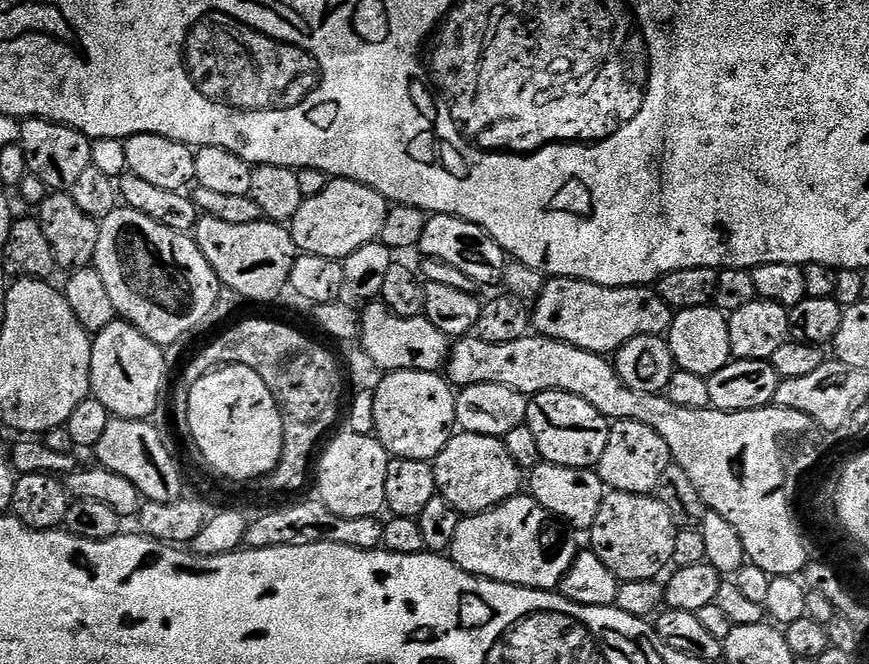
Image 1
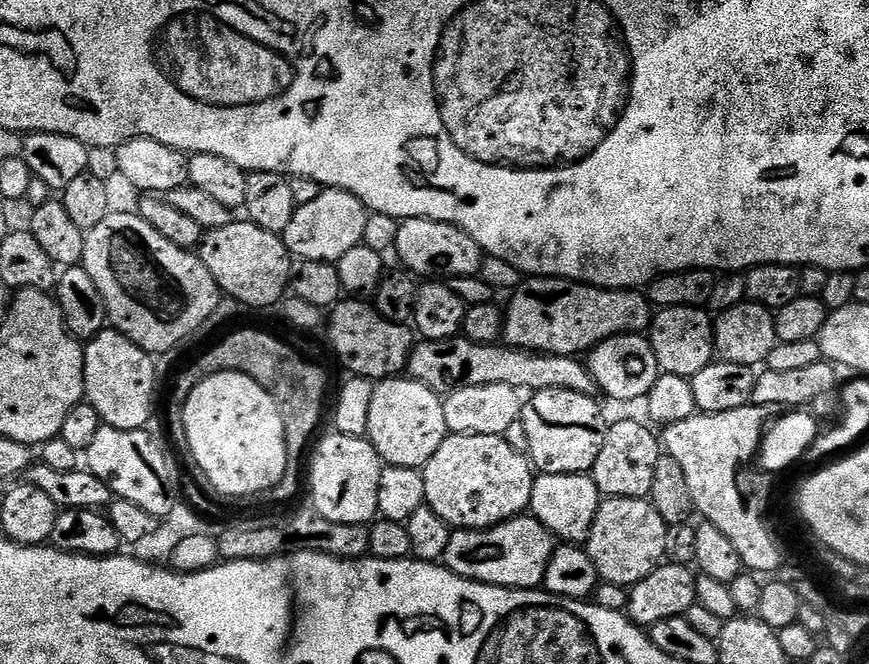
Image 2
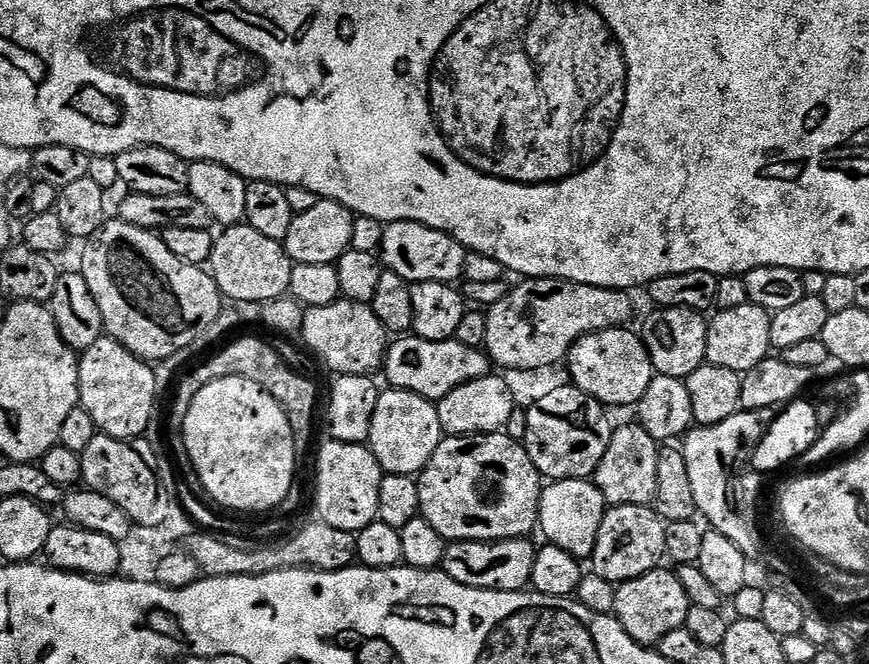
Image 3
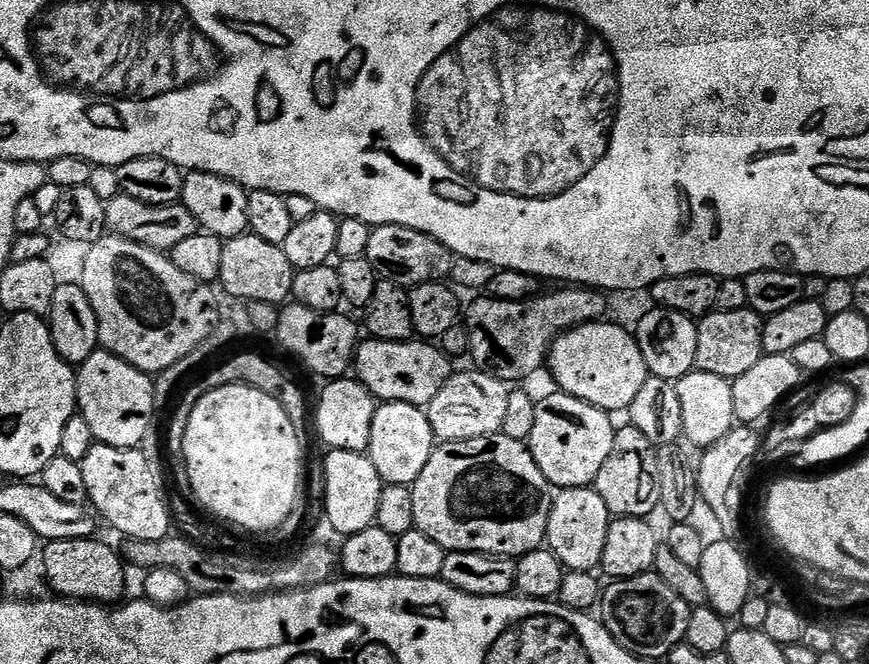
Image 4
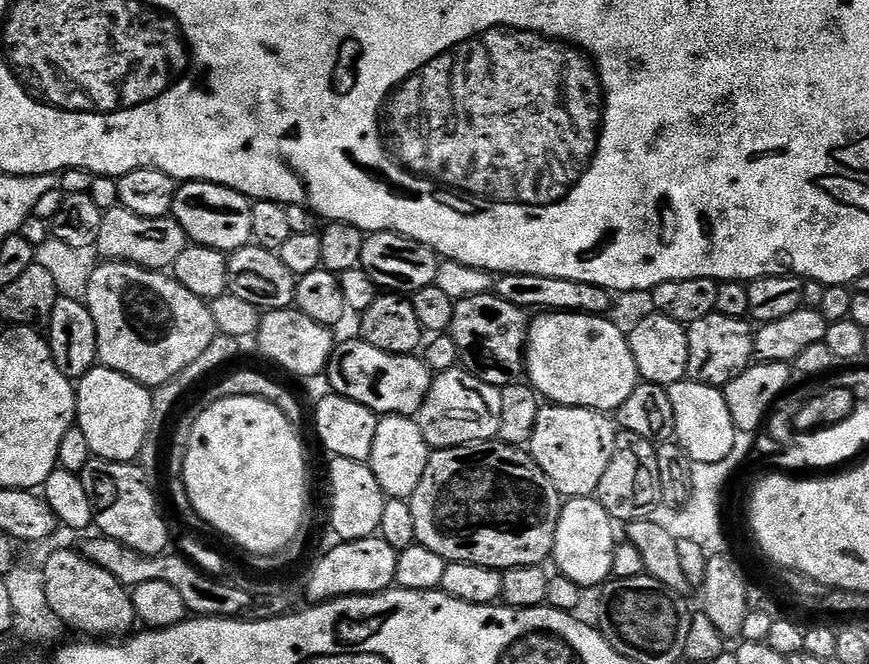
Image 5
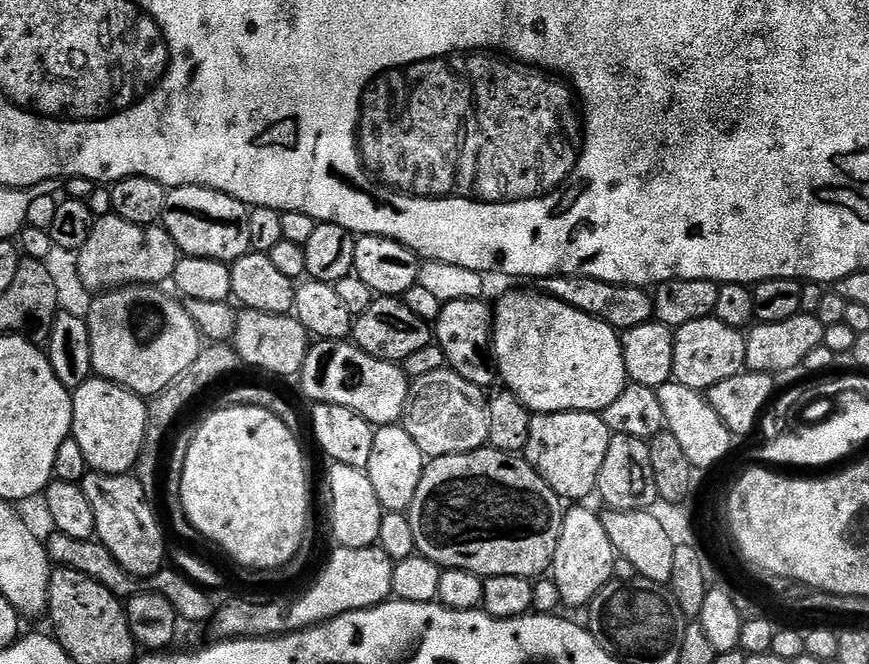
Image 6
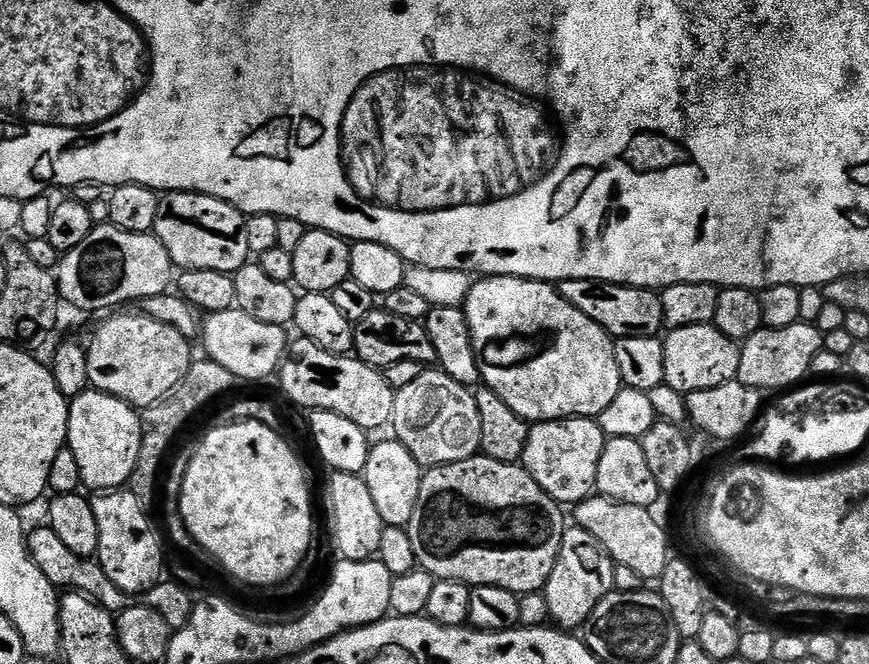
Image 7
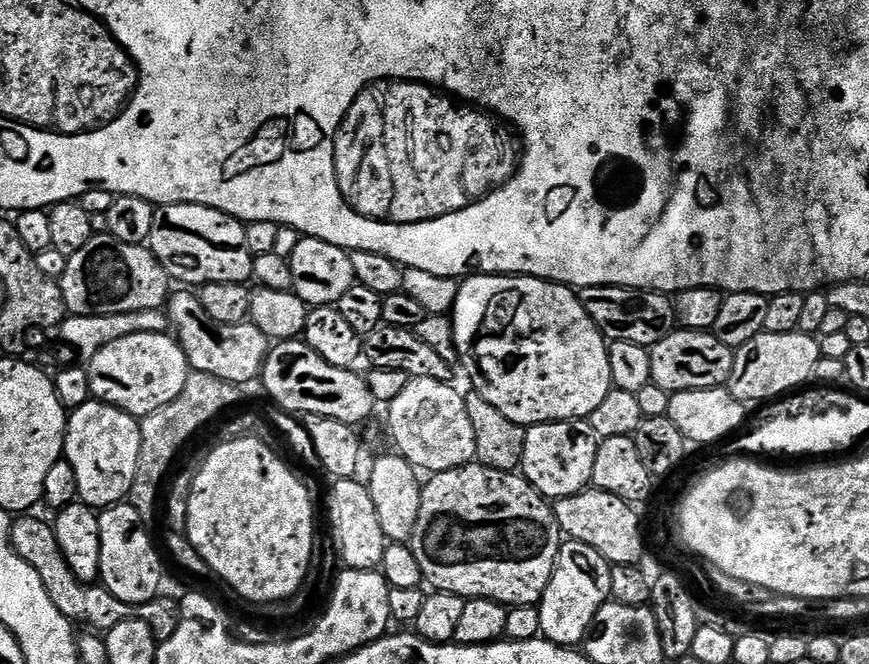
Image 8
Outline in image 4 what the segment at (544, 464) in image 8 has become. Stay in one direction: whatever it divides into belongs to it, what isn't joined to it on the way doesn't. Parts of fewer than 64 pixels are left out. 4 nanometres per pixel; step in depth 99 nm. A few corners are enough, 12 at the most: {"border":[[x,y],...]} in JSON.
{"border":[[552,390],[527,440],[553,489],[595,485],[617,425]]}

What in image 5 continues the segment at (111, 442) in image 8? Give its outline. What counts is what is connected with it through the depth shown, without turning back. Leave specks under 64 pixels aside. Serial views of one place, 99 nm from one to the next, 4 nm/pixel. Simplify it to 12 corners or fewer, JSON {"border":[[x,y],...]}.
{"border":[[103,366],[75,385],[93,457],[139,461],[152,392]]}

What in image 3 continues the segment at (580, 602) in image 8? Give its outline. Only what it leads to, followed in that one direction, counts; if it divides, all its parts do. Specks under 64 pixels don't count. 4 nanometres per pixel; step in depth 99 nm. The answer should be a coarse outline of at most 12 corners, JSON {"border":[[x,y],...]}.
{"border":[[591,479],[540,493],[539,531],[584,562],[606,511]]}

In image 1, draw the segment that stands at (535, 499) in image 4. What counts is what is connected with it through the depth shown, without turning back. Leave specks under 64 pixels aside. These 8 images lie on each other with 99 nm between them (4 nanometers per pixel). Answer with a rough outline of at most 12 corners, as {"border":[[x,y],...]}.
{"border":[[463,430],[431,461],[460,514],[517,495],[522,470],[503,439]]}

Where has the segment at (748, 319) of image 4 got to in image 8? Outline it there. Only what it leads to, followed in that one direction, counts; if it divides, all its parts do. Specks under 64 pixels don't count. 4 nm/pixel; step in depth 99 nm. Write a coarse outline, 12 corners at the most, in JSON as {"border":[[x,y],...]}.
{"border":[[673,330],[650,349],[667,392],[727,385],[734,349]]}

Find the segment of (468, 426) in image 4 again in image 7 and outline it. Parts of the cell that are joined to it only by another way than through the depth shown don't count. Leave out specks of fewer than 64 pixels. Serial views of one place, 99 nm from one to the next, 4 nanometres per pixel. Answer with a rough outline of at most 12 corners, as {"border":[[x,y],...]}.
{"border":[[443,370],[396,389],[395,439],[421,466],[480,452],[473,389]]}

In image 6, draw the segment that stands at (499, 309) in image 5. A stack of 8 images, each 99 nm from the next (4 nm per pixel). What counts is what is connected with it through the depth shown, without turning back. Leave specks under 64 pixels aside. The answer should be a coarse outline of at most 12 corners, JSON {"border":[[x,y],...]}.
{"border":[[441,304],[434,343],[447,367],[488,390],[493,309]]}

